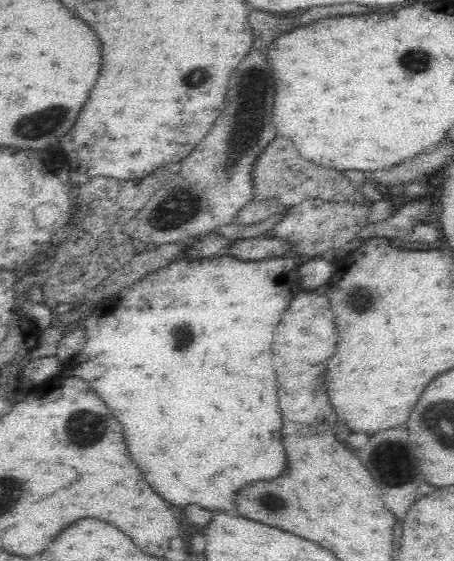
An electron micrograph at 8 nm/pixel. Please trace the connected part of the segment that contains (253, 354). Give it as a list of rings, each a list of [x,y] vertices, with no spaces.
[[[231,255],[196,261],[177,258],[167,266],[147,273],[135,284],[107,297],[107,300],[103,299],[103,304],[82,320],[80,328],[87,333],[87,342],[79,354],[70,358],[71,362],[65,368],[69,368],[71,375],[89,382],[88,385],[103,398],[111,414],[119,422],[123,422],[121,426],[133,462],[139,466],[141,474],[151,484],[151,488],[173,506],[181,508],[187,504],[197,504],[207,510],[229,510],[235,508],[235,494],[241,488],[245,488],[251,482],[273,480],[287,470],[285,450],[279,448],[281,454],[277,456],[277,440],[281,438],[281,410],[277,406],[277,378],[273,370],[271,344],[275,326],[279,324],[283,310],[287,310],[289,302],[302,291],[298,268],[299,260],[293,255],[258,261],[241,261]]]

